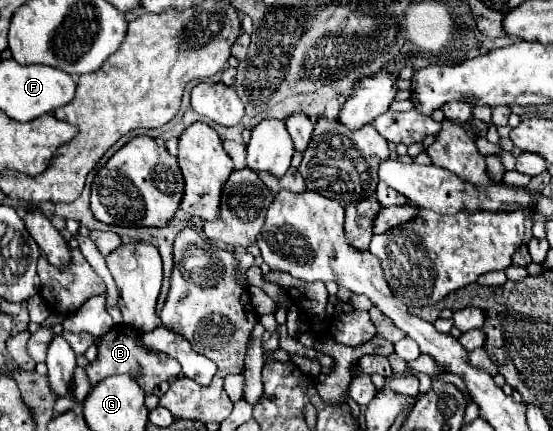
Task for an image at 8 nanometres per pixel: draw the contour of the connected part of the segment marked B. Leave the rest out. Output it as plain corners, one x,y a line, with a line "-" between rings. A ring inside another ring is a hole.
113,326
105,336
101,336
101,340
99,340
99,356
95,358
95,362
91,362
87,366
87,374
89,374
91,386
95,386
97,382
101,382
103,378
113,376
113,374
129,374
139,382
139,386
145,390
145,394
153,394
153,388
157,384
161,384
165,380
175,380
181,374
181,366
171,356
147,348
141,342
141,334
135,332
133,328
129,328
129,326

